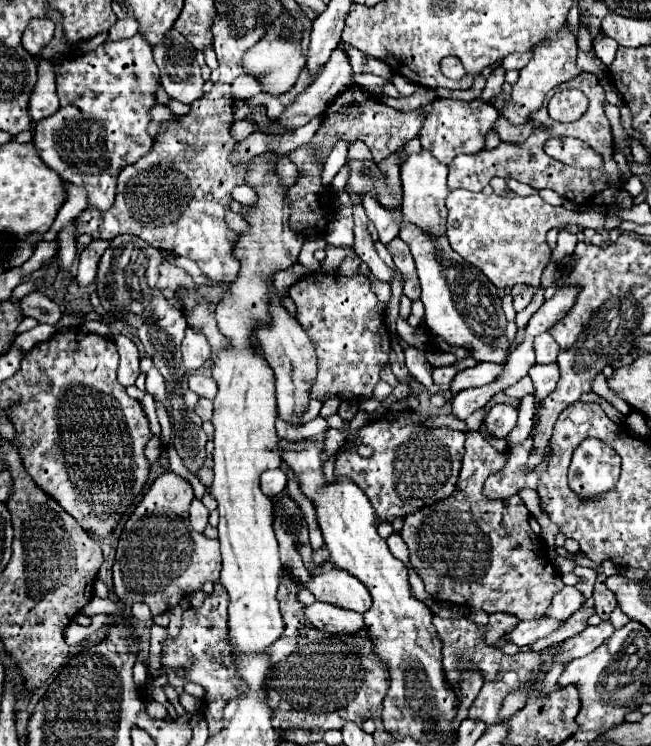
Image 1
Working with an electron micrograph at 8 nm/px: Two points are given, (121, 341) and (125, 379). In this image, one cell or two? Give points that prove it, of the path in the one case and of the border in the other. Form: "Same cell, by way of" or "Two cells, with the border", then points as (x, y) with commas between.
Same cell, by way of (124, 360)

